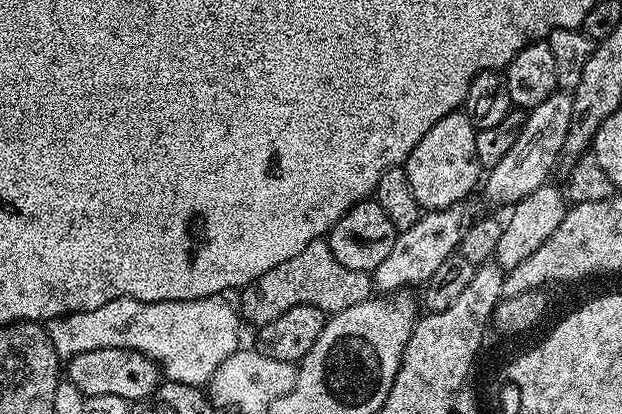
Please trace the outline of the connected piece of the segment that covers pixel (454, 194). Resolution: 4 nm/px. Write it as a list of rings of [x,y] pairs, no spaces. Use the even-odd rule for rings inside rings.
[[[461,110],[439,118],[439,122],[423,134],[419,146],[411,150],[403,165],[407,182],[411,182],[411,194],[415,194],[415,202],[421,209],[436,210],[460,205],[460,200],[476,184],[478,187],[483,169],[475,154],[476,137],[477,129]]]

